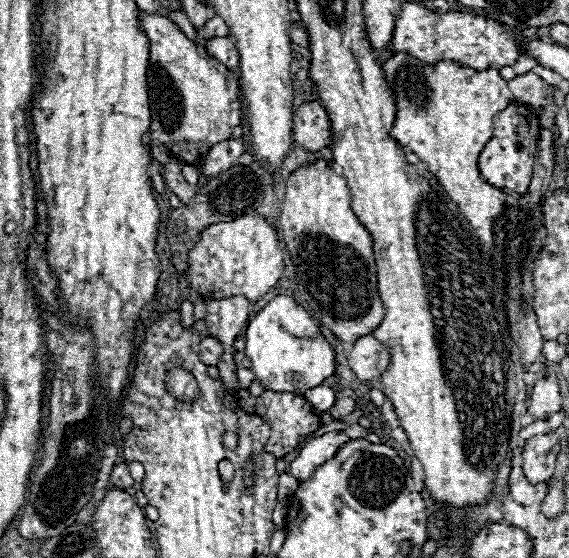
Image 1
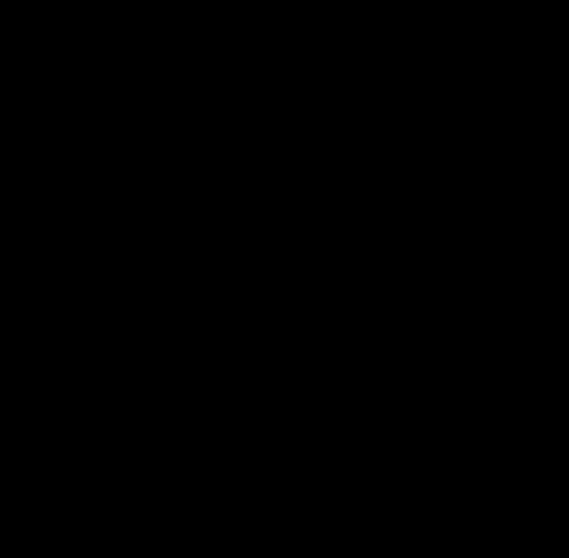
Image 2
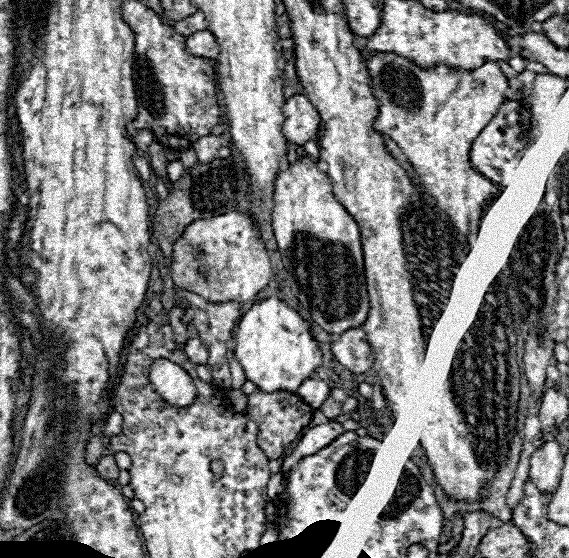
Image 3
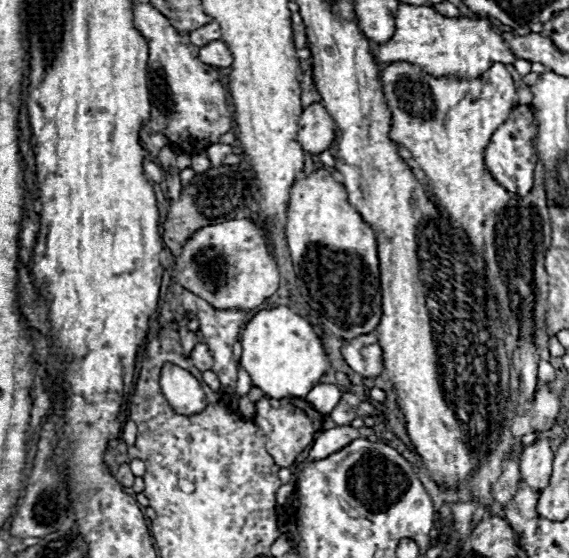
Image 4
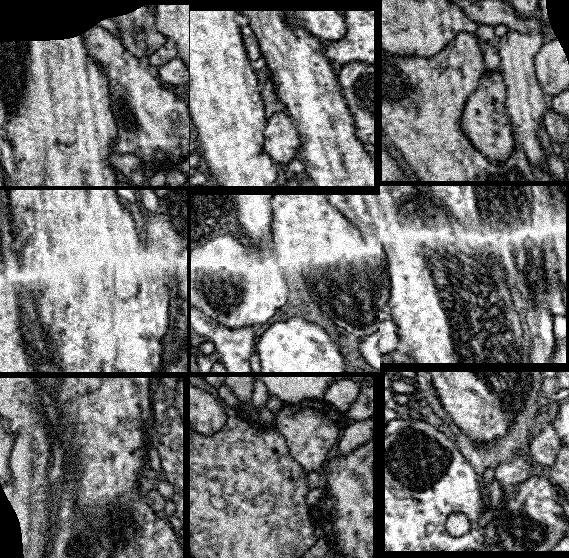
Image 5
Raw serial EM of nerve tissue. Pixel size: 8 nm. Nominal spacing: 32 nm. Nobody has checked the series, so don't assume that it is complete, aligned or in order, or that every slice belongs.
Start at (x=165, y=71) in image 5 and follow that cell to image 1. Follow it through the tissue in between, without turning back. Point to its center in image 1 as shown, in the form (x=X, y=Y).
(x=222, y=48)

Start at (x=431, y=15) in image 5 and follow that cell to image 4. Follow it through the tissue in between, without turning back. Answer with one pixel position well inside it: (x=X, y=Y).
(x=465, y=48)

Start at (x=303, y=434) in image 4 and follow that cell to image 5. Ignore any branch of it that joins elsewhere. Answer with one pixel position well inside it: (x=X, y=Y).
(x=312, y=428)

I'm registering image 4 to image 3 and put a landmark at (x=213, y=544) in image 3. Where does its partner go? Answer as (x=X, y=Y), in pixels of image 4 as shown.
(x=223, y=550)

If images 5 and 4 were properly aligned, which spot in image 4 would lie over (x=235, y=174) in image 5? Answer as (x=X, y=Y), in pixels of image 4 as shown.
(x=265, y=159)

